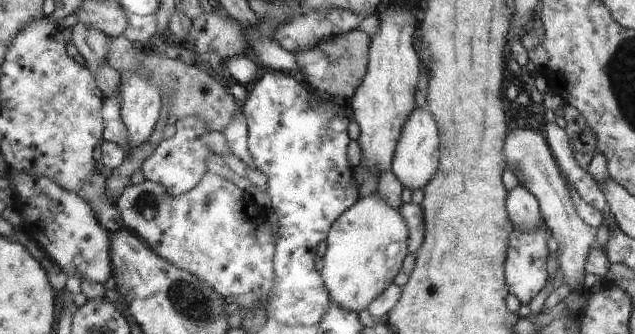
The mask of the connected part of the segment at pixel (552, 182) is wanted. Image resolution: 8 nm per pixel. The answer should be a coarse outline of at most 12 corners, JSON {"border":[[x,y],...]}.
{"border":[[515,128],[504,154],[538,198],[571,292],[598,229],[576,212],[547,140]]}

